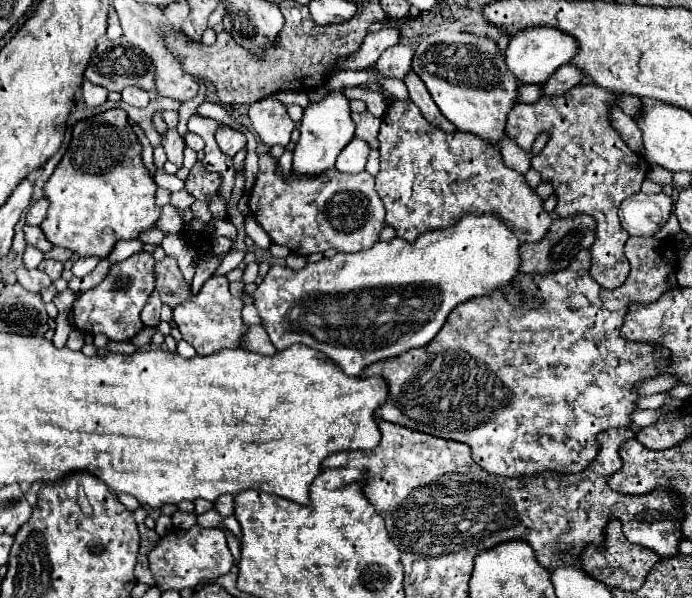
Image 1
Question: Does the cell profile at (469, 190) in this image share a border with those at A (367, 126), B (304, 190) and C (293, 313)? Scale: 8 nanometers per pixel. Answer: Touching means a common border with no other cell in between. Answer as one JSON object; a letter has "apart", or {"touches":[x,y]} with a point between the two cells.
{"A":{"touches":[378,133]},"B":{"touches":[381,199]},"C":{"touches":[457,224]}}

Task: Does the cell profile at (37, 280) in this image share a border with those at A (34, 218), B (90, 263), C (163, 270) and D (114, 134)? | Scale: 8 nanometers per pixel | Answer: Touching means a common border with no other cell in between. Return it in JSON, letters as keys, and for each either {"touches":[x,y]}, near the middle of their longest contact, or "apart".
{"A":"apart","B":"apart","C":"apart","D":"apart"}

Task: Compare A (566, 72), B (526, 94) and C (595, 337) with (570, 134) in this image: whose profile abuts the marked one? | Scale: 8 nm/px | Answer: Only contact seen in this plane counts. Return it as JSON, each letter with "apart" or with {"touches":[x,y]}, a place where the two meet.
{"A":{"touches":[565,92]},"B":{"touches":[529,102]},"C":{"touches":[626,277]}}

